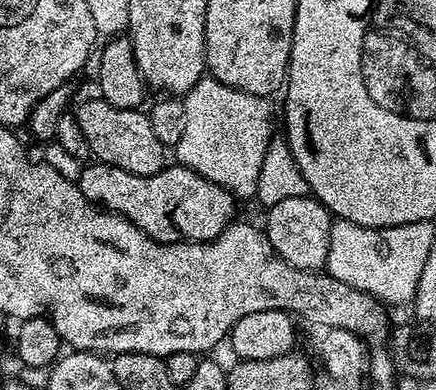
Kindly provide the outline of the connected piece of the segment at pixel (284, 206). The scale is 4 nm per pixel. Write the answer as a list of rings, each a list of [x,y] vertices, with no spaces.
[[[288,194],[284,199],[275,200],[269,205],[267,212],[270,213],[266,216],[266,224],[264,223],[266,237],[268,242],[272,242],[276,254],[284,258],[284,262],[288,262],[288,266],[296,266],[309,272],[325,269],[332,217],[319,200],[309,194]]]

